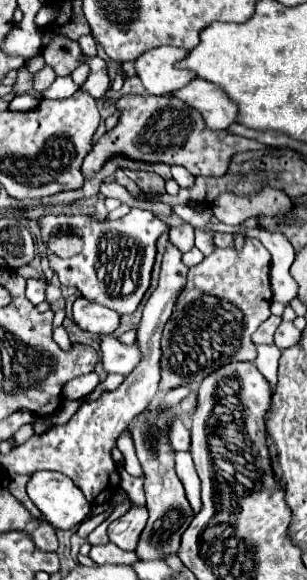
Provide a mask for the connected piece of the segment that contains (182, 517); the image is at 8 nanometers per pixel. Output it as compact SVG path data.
M147 406L147 410L143 410L129 428L135 442L137 458L145 470L145 496L149 510L149 522L137 546L137 554L141 556L141 560L155 560L155 558L163 560L165 556L177 552L181 536L193 518L193 510L185 496L183 484L175 472L175 460L173 460L175 450L169 444L171 420L173 420L171 410L161 410L159 406Z

